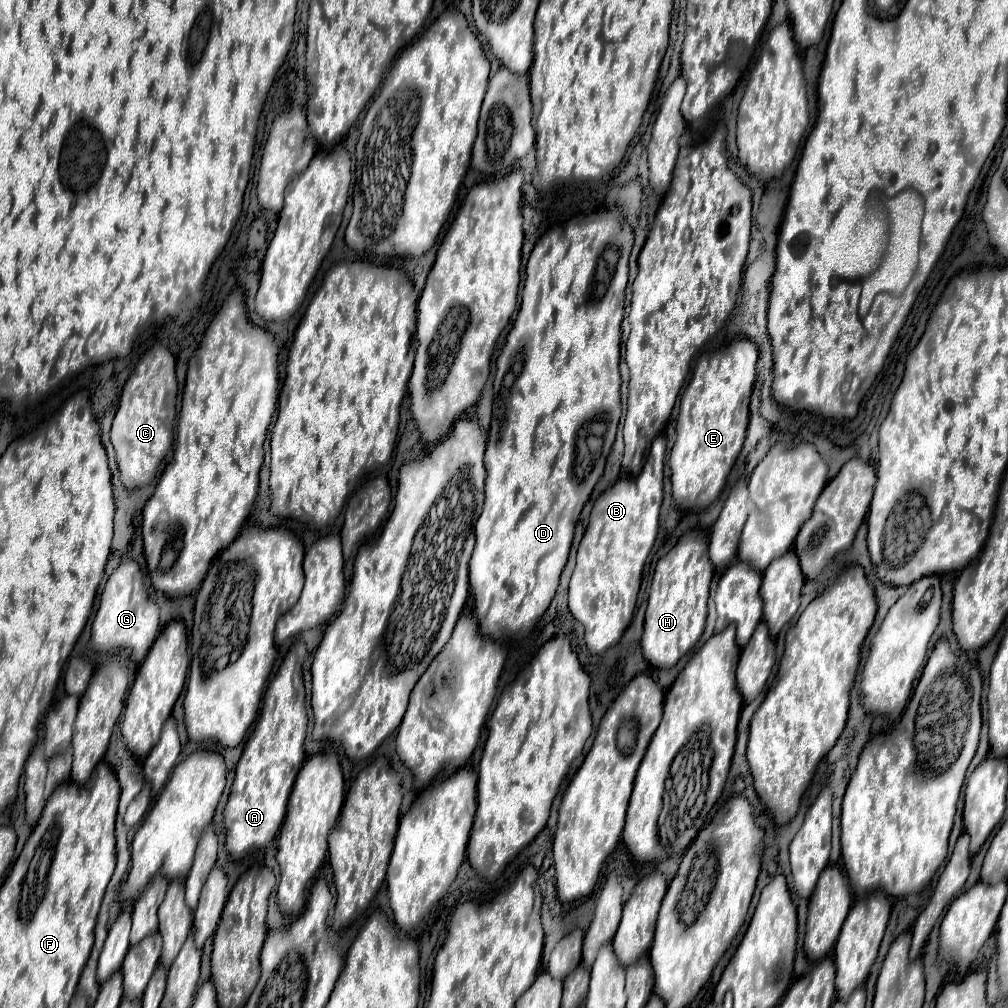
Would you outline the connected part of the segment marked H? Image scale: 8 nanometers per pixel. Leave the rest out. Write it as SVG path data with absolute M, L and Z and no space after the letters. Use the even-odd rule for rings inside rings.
M690 530L680 536L676 546L658 560L642 636L644 658L656 668L672 668L688 650L694 648L706 626L706 602L712 582L712 562L708 560L708 536Z

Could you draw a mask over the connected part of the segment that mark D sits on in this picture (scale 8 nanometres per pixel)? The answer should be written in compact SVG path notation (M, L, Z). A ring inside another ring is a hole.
M614 206L596 211L588 215L579 215L571 218L562 226L550 228L540 237L540 242L536 242L528 264L526 264L526 282L522 290L522 304L518 310L512 329L506 336L504 348L497 359L496 378L494 378L494 410L492 410L492 424L490 424L490 436L488 436L488 446L486 446L486 500L482 514L474 526L476 534L476 546L470 558L470 592L474 598L476 606L476 618L480 622L480 630L490 636L490 638L509 638L516 639L526 635L533 629L534 624L540 620L544 610L548 608L550 600L556 594L560 572L568 560L572 536L574 536L574 526L576 520L582 512L582 506L590 498L598 478L602 476L606 458L610 454L618 420L622 414L620 408L620 372L618 372L618 360L620 360L620 322L624 316L624 290L628 284L628 256L634 244L634 232L630 224L626 224L624 212ZM496 390L498 390L498 428L496 428ZM582 426L582 436L576 436Z

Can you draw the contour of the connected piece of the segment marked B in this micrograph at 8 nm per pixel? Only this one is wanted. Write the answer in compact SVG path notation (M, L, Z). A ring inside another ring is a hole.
M658 434L654 440L652 440L652 446L650 446L650 452L648 452L648 460L642 468L642 472L634 478L634 480L628 480L630 484L634 484L634 488L628 488L628 482L614 482L608 490L604 490L598 500L594 502L594 508L590 512L590 522L588 522L588 528L582 536L582 542L578 546L578 552L576 552L576 568L574 568L574 574L570 578L570 586L568 586L568 608L570 608L570 614L584 626L584 642L588 646L588 652L590 654L602 654L606 652L612 644L616 644L622 636L622 632L626 630L626 626L630 624L632 620L632 614L634 614L634 606L636 606L636 596L638 596L638 590L640 590L640 582L642 582L642 568L644 568L644 562L648 558L648 552L656 540L656 534L658 534L658 514L660 514L660 504L662 504L662 478L664 478L664 456L666 456L666 438L664 434Z

